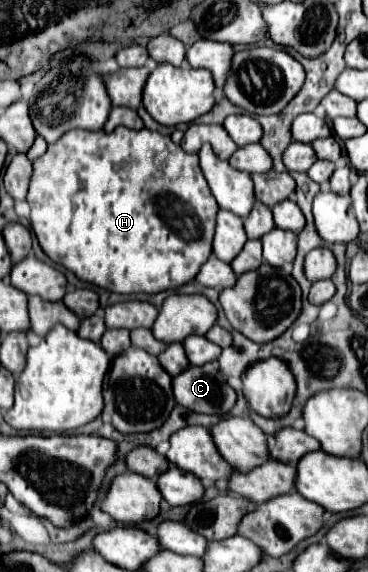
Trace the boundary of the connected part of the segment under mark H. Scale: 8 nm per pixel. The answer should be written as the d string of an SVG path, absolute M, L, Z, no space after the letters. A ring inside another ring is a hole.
M116 127L112 133L106 131L86 131L86 129L74 129L74 131L66 131L66 135L62 135L62 139L58 139L56 143L48 145L48 151L32 161L32 177L30 177L30 189L28 189L28 203L30 203L30 223L32 229L38 237L38 243L42 247L42 251L54 261L64 265L66 269L70 269L78 279L94 283L102 289L114 291L114 293L158 293L170 287L180 287L184 283L188 283L188 279L194 279L200 265L206 263L206 259L212 253L212 235L214 235L214 225L216 225L216 213L218 213L218 203L214 203L214 197L210 195L208 183L200 171L198 165L198 155L190 155L186 151L182 151L180 145L172 143L170 137L160 135L158 131L150 131L150 129L128 129L128 127ZM140 161L144 171L150 173L152 177L140 179L136 177L134 171L134 163Z

